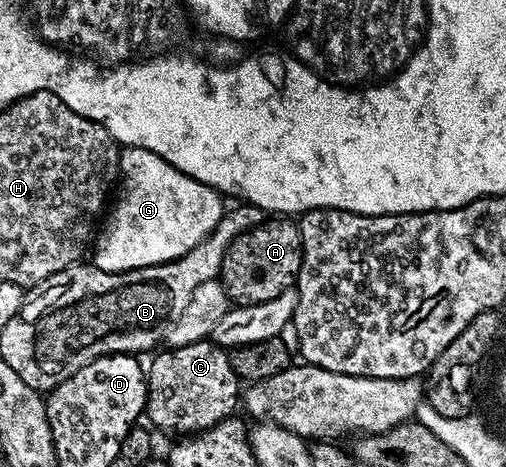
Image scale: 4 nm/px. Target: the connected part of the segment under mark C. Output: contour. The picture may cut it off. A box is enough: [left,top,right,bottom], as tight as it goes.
[147,341,239,437]

